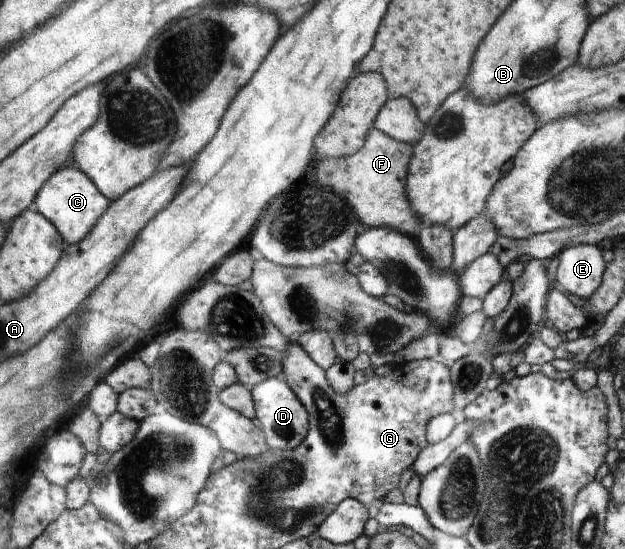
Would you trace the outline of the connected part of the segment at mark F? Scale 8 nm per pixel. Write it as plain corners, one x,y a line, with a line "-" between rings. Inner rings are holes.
375,128
370,131
363,152
355,152
355,156
349,156
345,160
323,160
319,164
319,180
321,186
337,190
343,200
347,200
357,212
363,224
367,226
393,226
399,228
399,232
407,232
407,235
417,235
421,230
422,218
409,206
409,200
405,196
405,180
408,174
410,160
414,156
414,145
395,140

